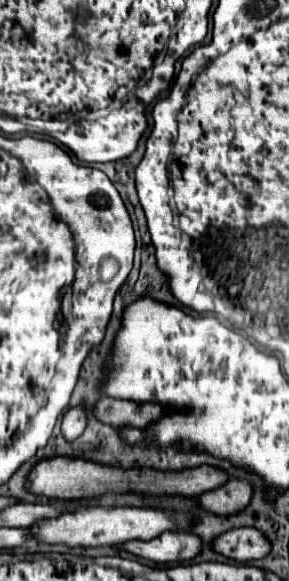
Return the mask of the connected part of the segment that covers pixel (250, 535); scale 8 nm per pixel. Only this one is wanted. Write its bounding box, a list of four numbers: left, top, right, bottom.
[213,527,269,561]

